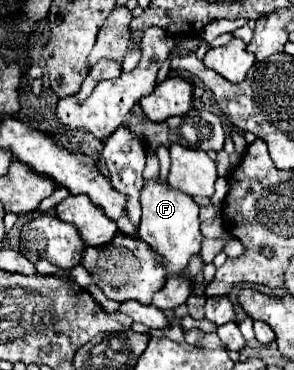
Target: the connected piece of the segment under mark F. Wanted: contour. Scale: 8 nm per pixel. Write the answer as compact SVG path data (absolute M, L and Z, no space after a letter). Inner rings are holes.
M161 177L147 181L141 191L141 223L139 237L163 257L163 265L167 269L167 277L181 273L187 267L191 255L199 253L203 235L199 231L199 205L183 191L177 191L169 183L163 183Z

